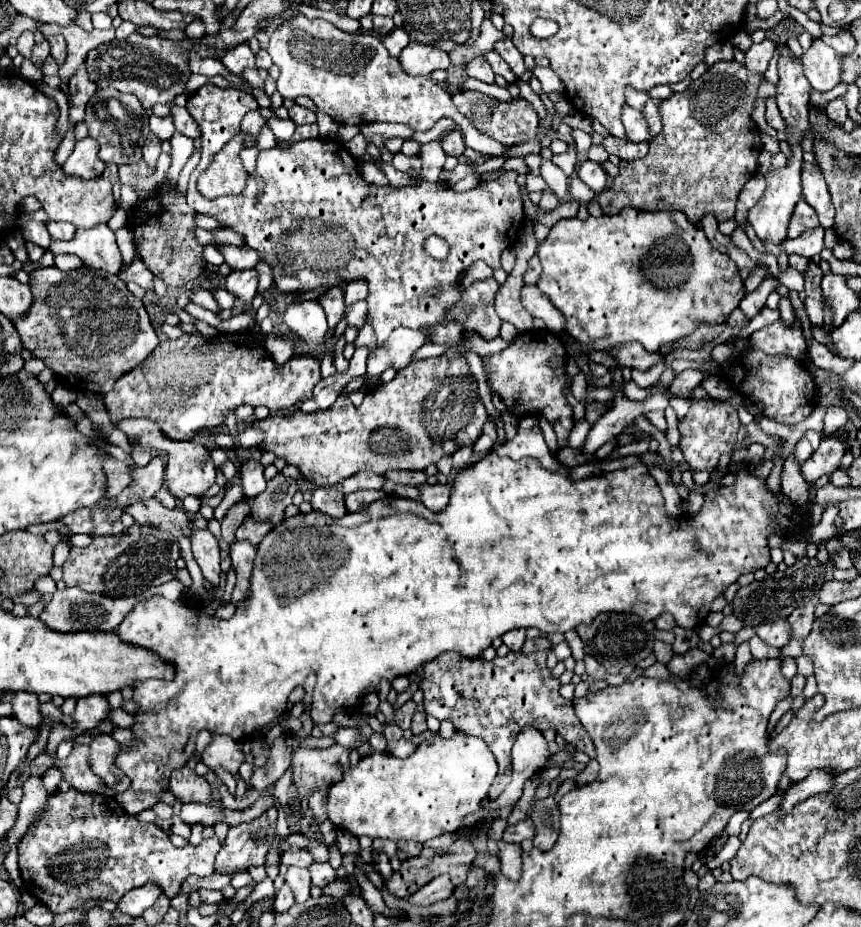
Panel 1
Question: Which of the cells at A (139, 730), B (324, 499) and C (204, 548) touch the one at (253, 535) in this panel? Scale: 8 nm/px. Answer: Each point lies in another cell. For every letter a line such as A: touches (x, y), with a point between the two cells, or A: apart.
A: touches (266, 535)
B: apart
C: apart

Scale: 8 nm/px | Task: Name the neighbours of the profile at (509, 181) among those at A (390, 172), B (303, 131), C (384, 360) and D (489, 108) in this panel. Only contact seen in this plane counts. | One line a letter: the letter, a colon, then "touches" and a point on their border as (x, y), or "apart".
A: touches (403, 186)
B: touches (305, 139)
C: touches (408, 328)
D: apart

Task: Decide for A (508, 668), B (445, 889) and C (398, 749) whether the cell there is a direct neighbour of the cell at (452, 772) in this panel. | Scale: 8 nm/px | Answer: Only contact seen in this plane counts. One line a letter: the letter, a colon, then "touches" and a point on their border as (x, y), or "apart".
A: touches (496, 759)
B: apart
C: touches (399, 756)

